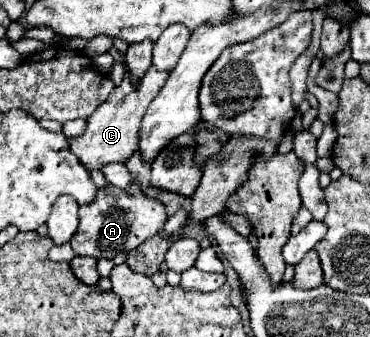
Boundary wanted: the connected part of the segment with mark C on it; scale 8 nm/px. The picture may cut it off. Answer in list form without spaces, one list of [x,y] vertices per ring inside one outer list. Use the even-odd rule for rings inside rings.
[[[151,66],[147,70],[147,74],[143,76],[143,80],[139,82],[137,88],[131,88],[129,82],[129,74],[123,78],[121,86],[117,86],[109,100],[99,106],[89,118],[87,118],[87,128],[81,136],[75,138],[67,138],[69,150],[79,158],[79,162],[91,172],[91,170],[101,170],[103,166],[111,164],[111,162],[127,162],[139,148],[139,122],[149,106],[149,102],[159,94],[159,90],[163,88],[163,82],[167,80],[169,72],[159,72],[155,66]]]

